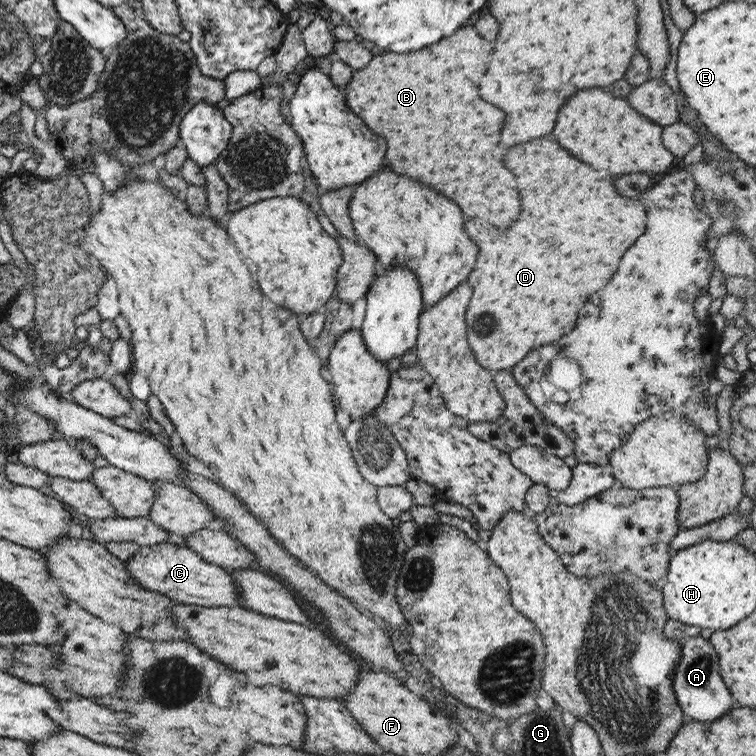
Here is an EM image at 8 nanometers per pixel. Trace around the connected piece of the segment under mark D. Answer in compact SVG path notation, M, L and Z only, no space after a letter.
M537 138L537 140L529 140L517 148L511 148L503 160L505 168L515 176L517 174L517 182L519 182L519 200L521 200L521 212L519 212L519 220L515 220L507 230L497 230L489 224L477 222L477 220L469 220L463 224L465 234L475 242L477 246L477 260L475 266L467 278L467 286L471 288L471 300L467 304L465 310L465 336L467 336L467 344L473 352L473 358L479 366L483 366L485 370L491 371L493 374L499 370L511 370L514 364L517 364L525 354L529 353L529 346L541 346L545 342L553 342L557 338L561 338L563 334L567 334L577 318L577 312L581 308L581 304L595 292L599 290L605 280L609 280L609 276L615 272L615 266L619 262L619 258L623 256L625 248L629 248L629 244L633 244L633 240L637 240L637 236L641 236L641 232L645 230L645 210L643 206L633 200L633 198L621 198L615 194L613 186L611 186L611 178L605 172L593 172L589 166L579 164L575 158L571 158L565 150L561 150L555 140L549 138Z

